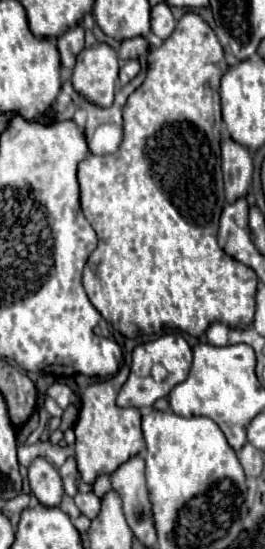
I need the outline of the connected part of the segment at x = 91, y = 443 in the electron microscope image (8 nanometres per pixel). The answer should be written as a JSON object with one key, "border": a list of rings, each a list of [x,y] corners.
{"border":[[[122,366],[118,373],[106,383],[94,383],[82,393],[82,407],[78,421],[74,425],[76,433],[76,469],[84,483],[94,485],[100,475],[112,475],[122,463],[134,455],[142,455],[146,445],[142,441],[140,411],[138,409],[120,409],[116,405],[116,395],[130,374],[130,367]]]}

